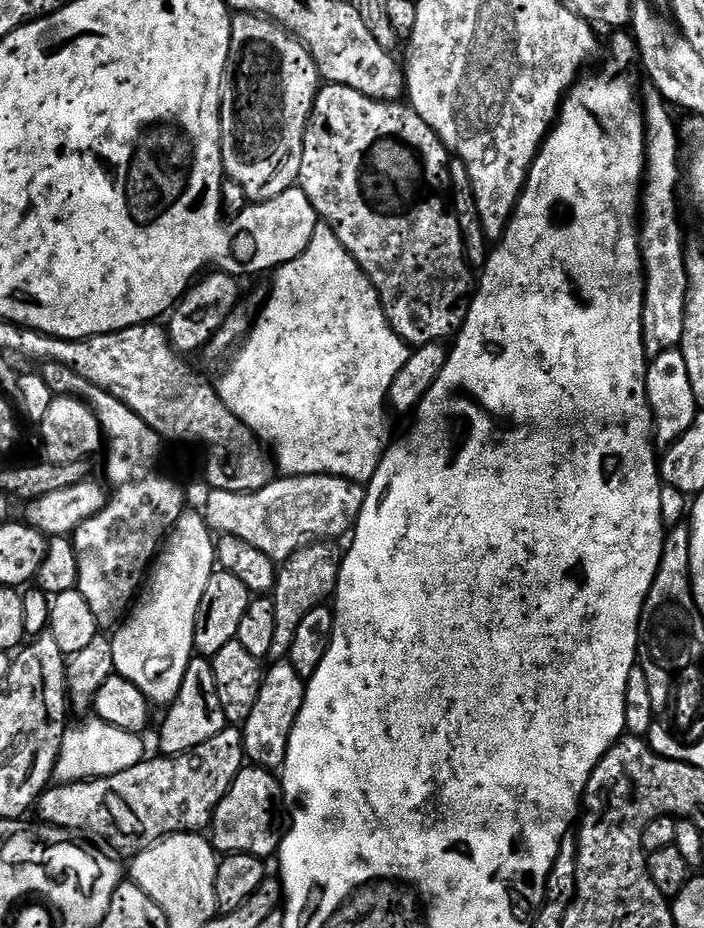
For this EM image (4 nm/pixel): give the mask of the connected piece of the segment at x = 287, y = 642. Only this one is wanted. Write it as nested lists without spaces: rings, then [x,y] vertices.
[[[316,542],[300,548],[291,558],[279,565],[276,588],[270,593],[274,602],[274,646],[270,646],[270,654],[267,657],[269,661],[283,661],[294,642],[294,634],[298,634],[302,618],[306,618],[310,610],[319,608],[333,599],[342,556],[332,548],[335,547],[331,543]]]

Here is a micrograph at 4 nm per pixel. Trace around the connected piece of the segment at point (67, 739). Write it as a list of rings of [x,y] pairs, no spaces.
[[[92,718],[89,724],[74,724],[65,731],[56,759],[54,776],[59,783],[77,784],[83,780],[113,776],[122,770],[130,770],[130,766],[138,766],[146,759],[143,735],[118,730],[118,726],[110,726],[99,718]]]

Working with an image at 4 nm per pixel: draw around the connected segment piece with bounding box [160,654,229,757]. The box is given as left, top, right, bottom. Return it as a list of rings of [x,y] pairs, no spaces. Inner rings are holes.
[[[193,655],[190,666],[186,666],[186,678],[182,678],[182,686],[165,712],[168,713],[160,724],[160,748],[165,757],[181,756],[183,752],[197,748],[202,742],[214,738],[214,734],[222,734],[222,730],[229,727],[226,714],[222,714],[222,702],[218,699],[218,686],[214,682],[209,657]]]

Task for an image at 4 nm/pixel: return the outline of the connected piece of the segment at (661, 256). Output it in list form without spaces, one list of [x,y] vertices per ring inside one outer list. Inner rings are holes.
[[[655,90],[642,96],[642,117],[646,133],[646,167],[642,185],[642,207],[638,213],[640,259],[644,261],[644,348],[649,357],[677,347],[682,338],[682,318],[686,318],[686,262],[684,234],[676,214],[676,186],[682,182],[682,138],[677,121],[672,121],[669,105]]]

